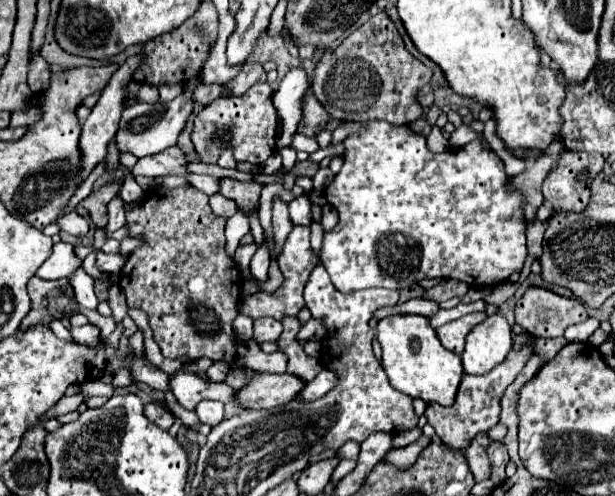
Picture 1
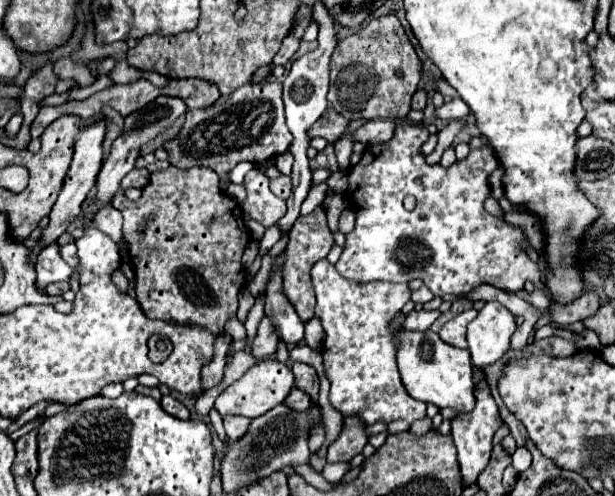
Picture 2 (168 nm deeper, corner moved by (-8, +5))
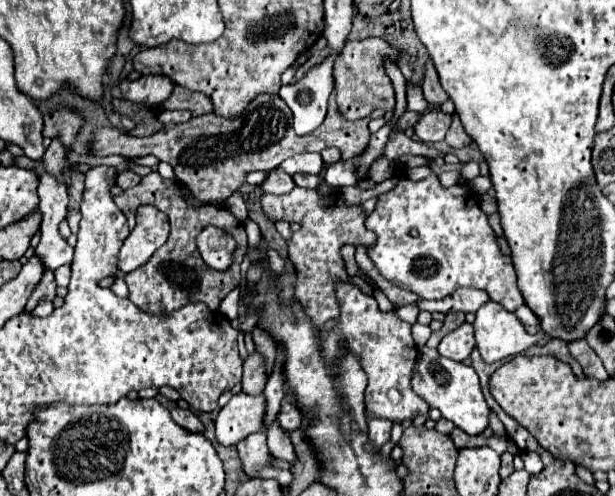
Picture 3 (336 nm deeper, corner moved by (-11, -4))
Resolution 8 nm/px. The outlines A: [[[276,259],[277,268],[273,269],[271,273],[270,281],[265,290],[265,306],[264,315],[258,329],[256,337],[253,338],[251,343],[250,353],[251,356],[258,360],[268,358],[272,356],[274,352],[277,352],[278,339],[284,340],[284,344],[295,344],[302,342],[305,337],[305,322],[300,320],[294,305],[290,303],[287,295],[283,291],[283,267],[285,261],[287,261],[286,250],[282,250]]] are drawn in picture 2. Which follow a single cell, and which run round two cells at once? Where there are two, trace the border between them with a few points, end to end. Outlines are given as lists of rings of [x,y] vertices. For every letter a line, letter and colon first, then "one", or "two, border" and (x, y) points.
A: two, border (265, 317), (271, 322), (279, 338)

